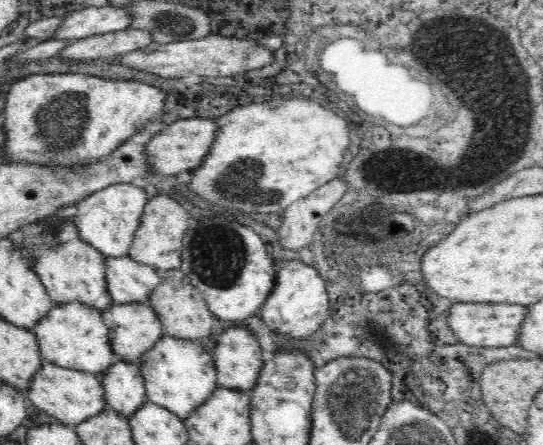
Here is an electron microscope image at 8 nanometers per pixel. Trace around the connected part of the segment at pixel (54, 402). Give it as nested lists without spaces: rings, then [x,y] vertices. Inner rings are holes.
[[[48,360],[43,361],[40,370],[36,370],[32,376],[27,392],[36,408],[46,412],[48,416],[54,416],[60,424],[73,428],[80,422],[101,414],[107,408],[100,376],[64,368]]]

